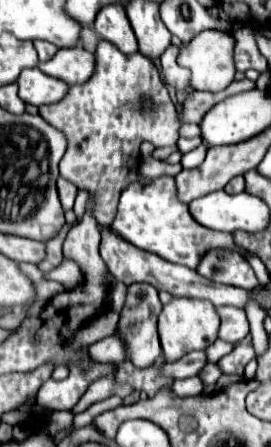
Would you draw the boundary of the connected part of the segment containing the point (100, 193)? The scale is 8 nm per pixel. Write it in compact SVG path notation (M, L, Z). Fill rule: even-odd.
M99 39L95 49L95 71L89 81L69 85L67 97L53 105L39 107L39 115L67 137L67 151L59 163L61 177L87 189L95 199L95 219L99 225L111 225L119 193L133 181L147 181L137 175L141 163L139 145L143 141L155 147L173 147L179 139L177 109L169 99L165 85L153 61L141 53L125 55L107 39ZM149 95L155 101L153 113L139 113L139 99Z

